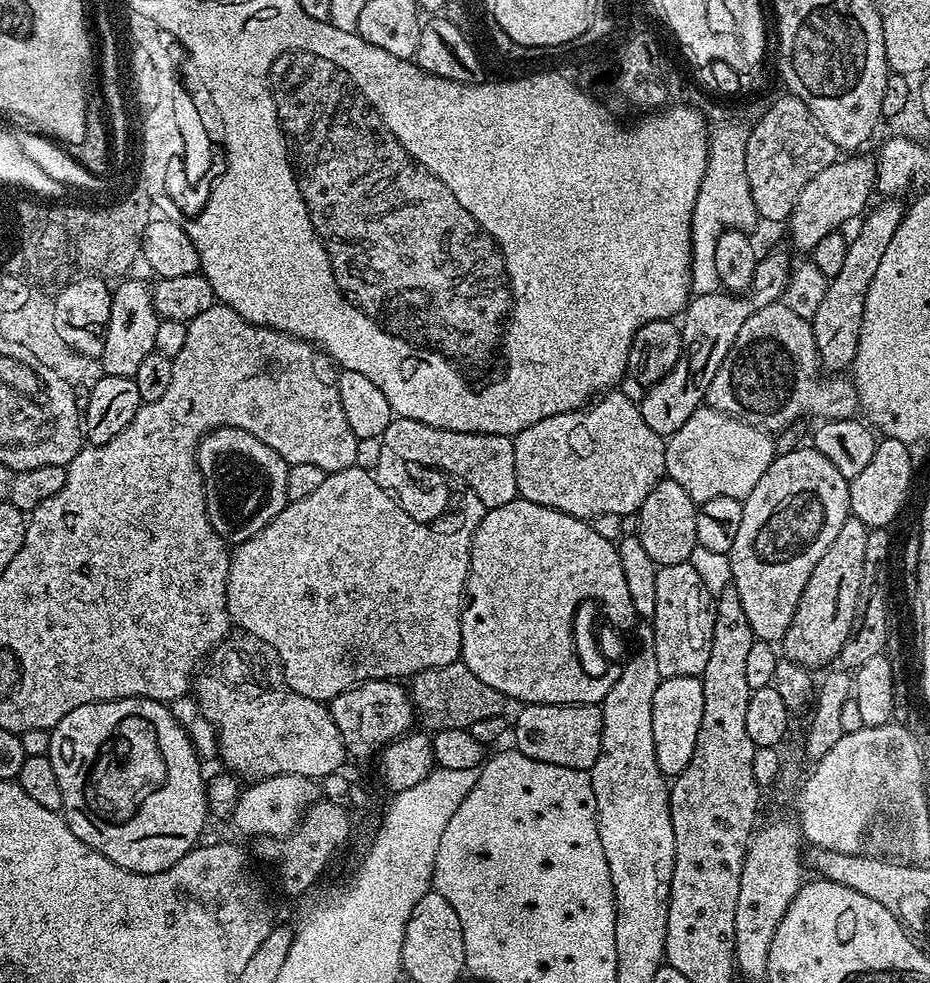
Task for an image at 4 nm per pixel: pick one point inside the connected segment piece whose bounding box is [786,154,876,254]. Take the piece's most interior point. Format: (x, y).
(839, 192)

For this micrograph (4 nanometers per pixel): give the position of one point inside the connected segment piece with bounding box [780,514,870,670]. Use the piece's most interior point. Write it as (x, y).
(823, 620)

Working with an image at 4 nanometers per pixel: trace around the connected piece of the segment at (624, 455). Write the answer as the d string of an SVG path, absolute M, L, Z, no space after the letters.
M612 390L575 412L563 412L562 414L554 414L550 418L542 418L542 422L534 422L534 426L526 426L526 430L516 433L512 442L514 446L514 470L518 478L516 491L519 499L529 500L538 506L553 508L562 514L577 516L579 520L591 521L593 517L604 514L628 515L637 511L642 502L646 502L646 494L650 494L650 490L654 490L658 481L665 479L665 443L665 437L654 434L654 430L650 430L650 426L646 426L646 422L642 422L639 403L635 399L631 400L630 397L623 396L620 390Z

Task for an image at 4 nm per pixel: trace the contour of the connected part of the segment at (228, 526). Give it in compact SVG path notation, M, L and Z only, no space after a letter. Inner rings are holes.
M216 428L200 439L196 451L198 470L204 479L204 497L206 498L206 514L210 518L210 526L229 545L235 546L254 538L267 524L290 503L286 494L286 478L289 465L266 442L254 438L241 428Z

